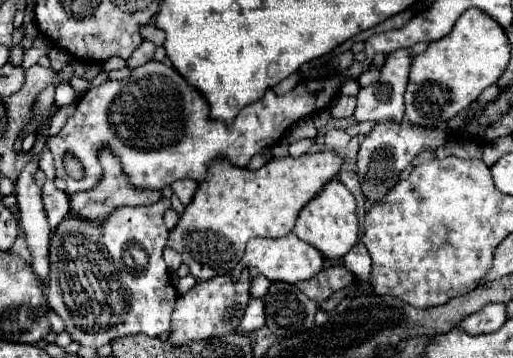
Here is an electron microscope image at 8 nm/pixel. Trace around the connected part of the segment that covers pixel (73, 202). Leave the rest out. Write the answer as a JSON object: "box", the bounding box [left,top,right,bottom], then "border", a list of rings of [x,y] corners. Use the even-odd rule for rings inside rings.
{"box":[69,146,163,222],"border":[[[101,146],[97,156],[99,156],[99,164],[101,164],[101,168],[103,168],[103,180],[101,180],[97,186],[93,186],[91,190],[79,192],[79,194],[71,196],[71,200],[69,200],[71,214],[79,214],[79,216],[89,218],[89,220],[93,220],[93,222],[103,222],[103,218],[105,218],[107,214],[111,214],[111,210],[115,210],[115,208],[119,208],[119,206],[153,204],[153,202],[157,202],[157,200],[163,198],[161,190],[149,190],[149,188],[139,188],[139,190],[137,190],[137,188],[129,182],[127,174],[123,172],[123,166],[121,166],[119,156],[117,156],[109,146]]]}

